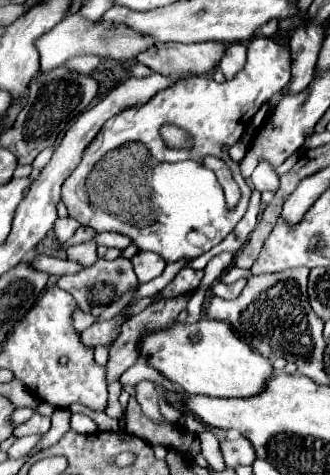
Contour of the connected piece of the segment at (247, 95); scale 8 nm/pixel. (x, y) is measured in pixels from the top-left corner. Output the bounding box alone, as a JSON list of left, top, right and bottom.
[61,37,293,263]

